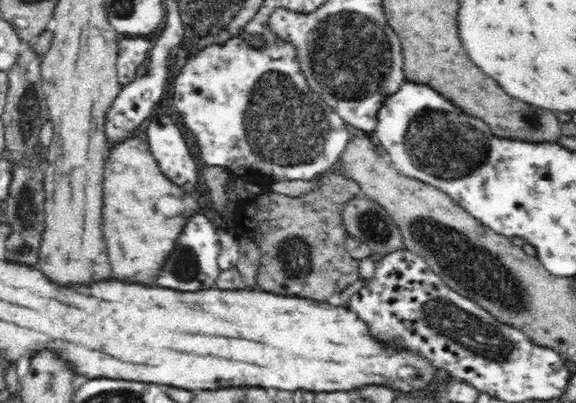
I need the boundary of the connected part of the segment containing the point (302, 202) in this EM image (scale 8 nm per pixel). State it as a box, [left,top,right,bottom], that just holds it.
[237,172,365,301]

